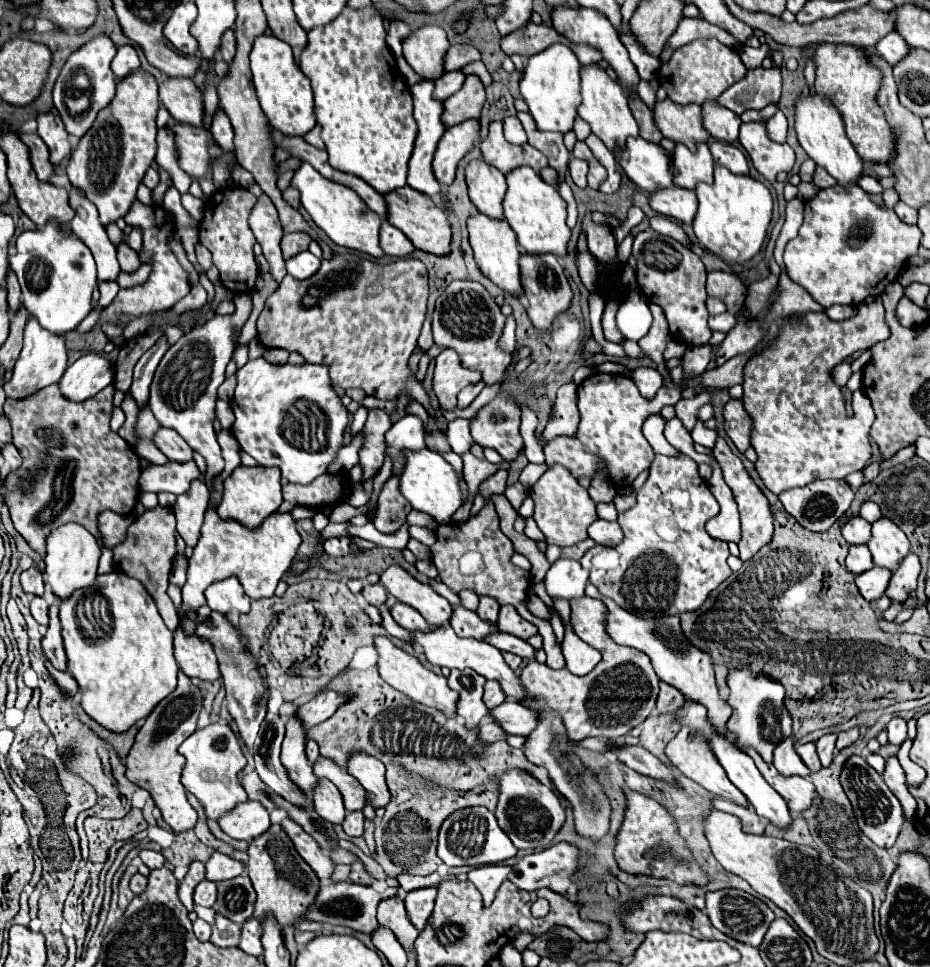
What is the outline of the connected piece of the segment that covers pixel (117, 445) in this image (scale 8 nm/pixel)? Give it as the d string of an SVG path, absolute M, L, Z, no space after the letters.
M57 384L37 392L37 396L29 396L29 400L13 400L7 398L3 412L11 420L13 428L13 444L17 446L23 464L19 470L11 472L3 480L3 496L5 504L9 506L11 520L15 530L27 540L27 544L41 556L45 556L45 540L51 530L67 524L77 522L85 526L97 540L101 540L97 528L97 516L103 510L113 510L121 516L133 512L137 498L139 498L139 456L131 446L109 428L111 412L113 412L113 394L115 386L103 388L97 396L85 402L71 402L67 400Z

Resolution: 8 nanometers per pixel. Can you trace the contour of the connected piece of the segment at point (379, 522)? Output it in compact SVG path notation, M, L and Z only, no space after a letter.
M389 478L383 486L379 500L377 500L377 516L373 520L375 528L383 534L397 532L403 524L407 514L413 510L409 500L399 492L399 480Z

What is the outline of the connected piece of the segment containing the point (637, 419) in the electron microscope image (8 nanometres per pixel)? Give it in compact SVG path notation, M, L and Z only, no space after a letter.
M593 374L579 384L579 412L581 422L575 438L559 436L545 446L547 464L561 464L573 472L573 476L593 478L599 460L605 460L611 482L621 488L631 484L649 464L655 454L645 440L641 426L651 414L659 414L663 406L677 404L681 392L675 388L661 388L653 400L643 400L631 378L619 374Z

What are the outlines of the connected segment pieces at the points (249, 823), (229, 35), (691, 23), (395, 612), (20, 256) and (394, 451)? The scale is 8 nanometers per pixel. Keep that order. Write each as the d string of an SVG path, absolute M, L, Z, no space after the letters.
M243 802L233 810L223 814L219 820L221 830L237 840L253 840L253 836L261 836L269 828L269 812L261 802Z
M233 30L225 32L225 38L221 40L221 58L227 64L231 64L235 58L235 34L233 34Z
M683 18L681 24L677 26L677 30L669 36L665 50L661 54L661 60L669 60L677 48L681 48L681 46L685 46L685 44L689 44L701 36L717 38L721 44L725 44L729 48L739 48L737 40L733 40L733 36L729 36L729 32L725 32L723 28L717 28L703 18Z
M395 604L391 610L391 616L395 618L395 622L399 626L403 626L409 632L431 632L435 630L435 626L431 626L429 622L425 622L417 610L405 606L405 604Z
M57 222L35 232L23 232L17 238L17 254L9 258L9 264L19 278L23 306L51 334L73 332L91 312L91 294L97 286L93 254L77 236L63 234Z
M417 416L401 418L385 434L385 444L387 444L387 454L391 456L391 462L393 462L391 474L399 476L403 470L403 464L405 464L403 452L405 450L421 450L427 446L421 420Z

